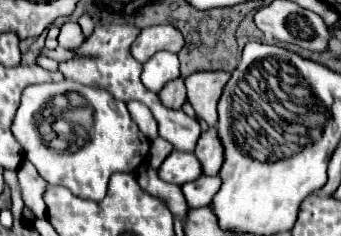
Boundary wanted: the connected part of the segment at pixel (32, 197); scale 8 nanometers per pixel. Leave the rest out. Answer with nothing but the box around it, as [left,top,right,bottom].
[16,161,48,219]

